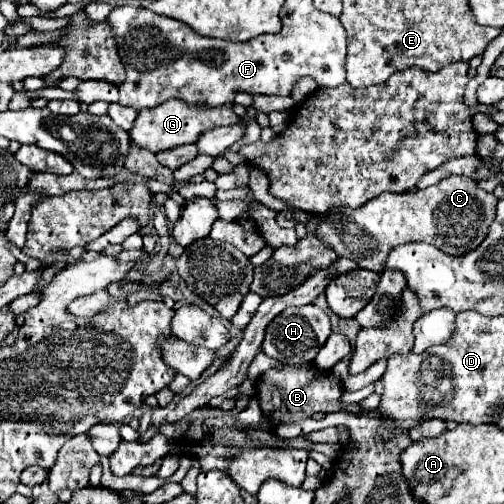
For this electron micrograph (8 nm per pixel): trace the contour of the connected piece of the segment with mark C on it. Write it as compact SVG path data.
M452 175L440 183L404 193L382 193L380 197L368 201L362 207L336 207L324 215L316 215L316 237L322 239L338 257L348 257L362 269L382 271L382 261L394 245L406 241L430 243L448 255L464 255L474 251L494 221L498 199L478 187L476 181L462 175Z

